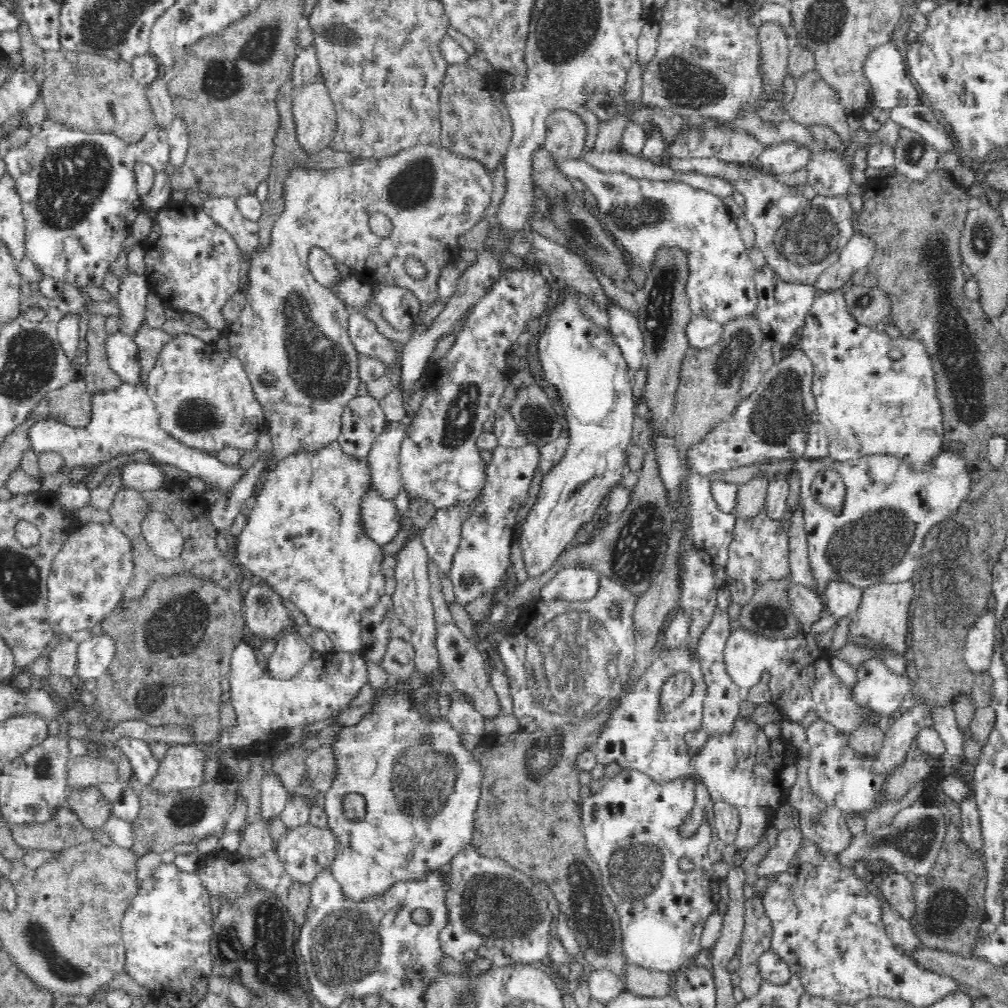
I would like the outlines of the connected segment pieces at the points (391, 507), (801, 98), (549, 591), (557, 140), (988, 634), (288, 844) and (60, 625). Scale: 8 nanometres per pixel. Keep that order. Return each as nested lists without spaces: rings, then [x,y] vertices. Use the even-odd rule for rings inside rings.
[[[372,484],[365,488],[359,498],[360,521],[366,536],[380,547],[391,542],[400,530],[395,504],[384,497]]]
[[[814,70],[797,81],[797,90],[790,104],[787,105],[786,114],[787,119],[807,129],[817,125],[832,129],[841,137],[843,149],[850,148],[850,144],[852,144],[852,134],[847,122],[848,117],[844,113],[844,107],[840,105],[838,95],[822,81],[822,78],[818,77],[818,73]]]
[[[582,564],[556,572],[541,590],[542,600],[586,601],[593,598],[602,574]]]
[[[558,109],[545,119],[545,135],[543,148],[548,152],[562,159],[580,159],[588,138],[588,126],[577,112]]]
[[[985,610],[974,623],[970,634],[966,635],[964,660],[966,666],[976,677],[981,677],[989,670],[992,658],[995,620],[992,610]]]
[[[307,823],[288,829],[275,850],[290,878],[310,885],[321,870],[329,868],[335,855],[335,838],[328,826],[318,828]]]
[[[90,523],[73,530],[55,557],[48,579],[47,617],[54,634],[69,636],[75,630],[88,630],[101,622],[123,600],[133,570],[129,539],[114,523]]]

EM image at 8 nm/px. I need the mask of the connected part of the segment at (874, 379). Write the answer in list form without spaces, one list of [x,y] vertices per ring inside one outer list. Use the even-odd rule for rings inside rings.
[[[840,290],[824,292],[816,294],[810,308],[807,310],[804,326],[798,348],[802,349],[813,362],[813,379],[811,384],[811,393],[815,398],[815,411],[818,415],[819,423],[823,426],[829,436],[829,456],[838,462],[846,462],[857,460],[862,457],[868,457],[870,454],[886,454],[900,458],[902,461],[908,462],[909,469],[912,472],[924,472],[932,468],[932,462],[938,458],[938,454],[943,450],[943,441],[945,440],[944,419],[939,399],[938,383],[936,383],[936,373],[932,367],[932,359],[930,353],[926,350],[925,342],[919,340],[916,344],[908,342],[908,350],[902,350],[902,356],[899,359],[891,359],[888,355],[890,350],[897,348],[892,339],[887,334],[879,334],[875,332],[875,328],[870,328],[858,324],[850,313],[847,312],[844,294]]]

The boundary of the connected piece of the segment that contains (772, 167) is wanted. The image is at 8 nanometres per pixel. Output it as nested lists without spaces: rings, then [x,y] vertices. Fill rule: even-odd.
[[[780,142],[766,146],[757,158],[756,166],[774,175],[802,170],[811,158],[808,146],[798,142]]]

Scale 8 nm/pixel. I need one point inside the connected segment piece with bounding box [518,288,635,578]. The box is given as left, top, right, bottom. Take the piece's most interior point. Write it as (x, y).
(581, 359)

